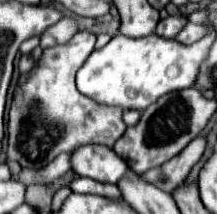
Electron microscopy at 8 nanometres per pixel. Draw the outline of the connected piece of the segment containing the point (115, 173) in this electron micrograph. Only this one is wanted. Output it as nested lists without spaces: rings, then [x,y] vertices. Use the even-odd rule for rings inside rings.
[[[94,144],[74,150],[72,170],[78,176],[86,176],[86,178],[92,178],[98,182],[110,182],[110,184],[118,184],[130,172],[128,164],[122,158],[118,158],[116,152],[112,152],[112,148],[94,146]]]

